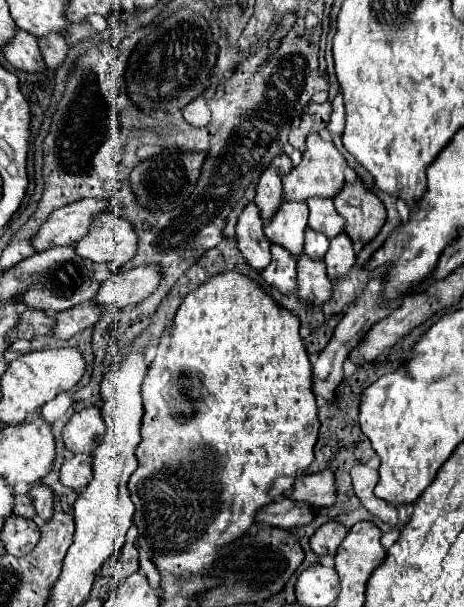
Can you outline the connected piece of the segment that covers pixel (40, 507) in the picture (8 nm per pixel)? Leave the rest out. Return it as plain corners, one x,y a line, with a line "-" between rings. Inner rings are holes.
36,485
30,489
30,499
32,499
32,505
36,509
36,515
42,519
42,521
48,521
52,517
52,493
48,487
44,485

